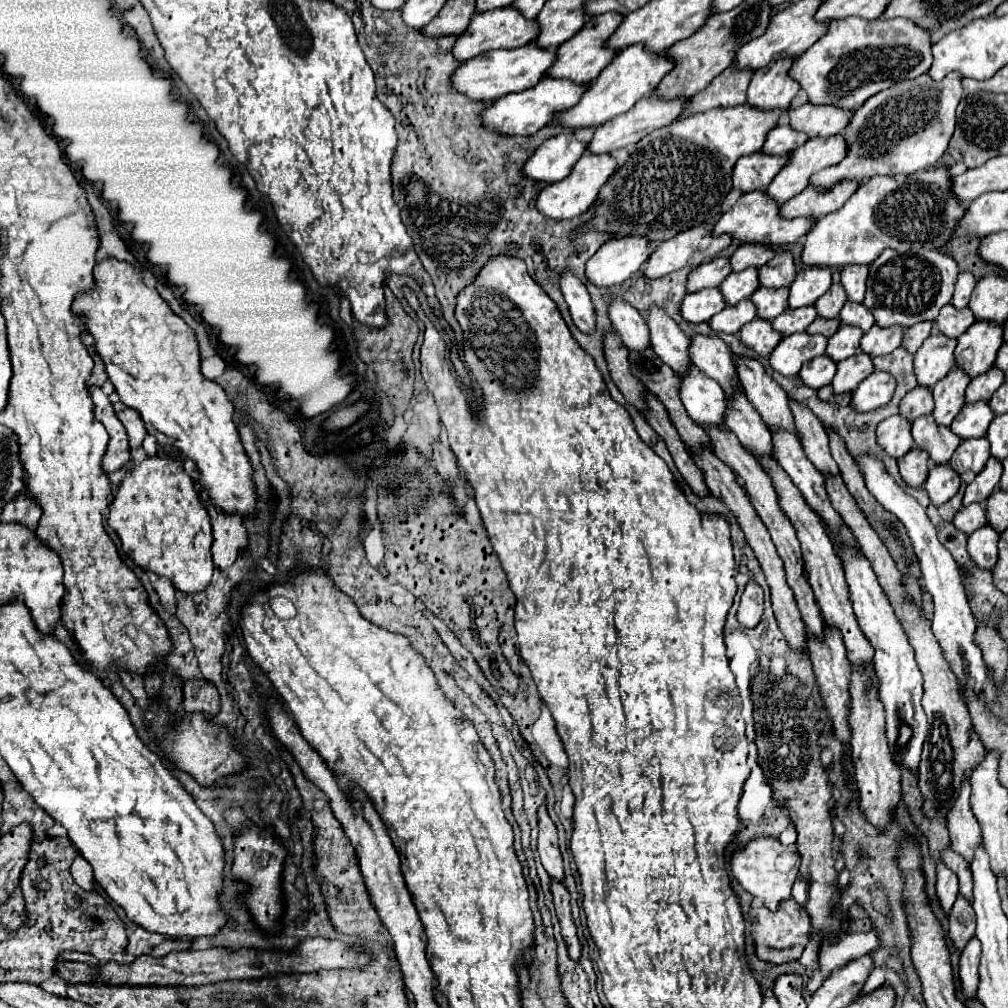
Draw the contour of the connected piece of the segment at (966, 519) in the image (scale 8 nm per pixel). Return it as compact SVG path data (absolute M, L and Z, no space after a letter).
M978 503L962 507L956 515L954 515L954 525L958 531L962 531L964 535L972 535L974 531L978 531L980 527L986 525L986 509Z

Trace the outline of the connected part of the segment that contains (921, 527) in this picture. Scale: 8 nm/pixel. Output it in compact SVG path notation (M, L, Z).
M866 457L866 459L862 459L862 463L858 463L858 467L866 477L866 487L878 499L878 503L882 503L884 509L894 513L908 529L908 535L914 543L914 551L920 559L920 567L924 573L924 587L934 599L932 631L942 647L942 657L950 663L950 669L954 671L954 675L960 683L960 691L964 693L968 681L974 679L974 693L980 693L982 685L986 681L986 667L984 667L984 659L982 659L982 649L978 647L978 643L974 643L978 623L970 611L970 605L968 605L968 599L964 593L964 585L962 585L962 575L960 575L960 569L958 569L954 557L938 541L936 529L930 523L926 511L920 507L920 503L914 497L910 497L908 493L904 493L894 483L894 479L886 473L882 461L878 461L874 457Z

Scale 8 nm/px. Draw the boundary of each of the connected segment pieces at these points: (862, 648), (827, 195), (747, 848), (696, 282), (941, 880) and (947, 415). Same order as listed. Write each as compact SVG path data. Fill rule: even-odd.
M762 459L760 465L766 469L766 473L772 477L774 489L778 493L778 501L780 507L784 509L784 513L788 515L788 519L792 521L796 535L800 539L802 545L802 555L804 555L804 563L806 563L806 573L810 577L810 585L814 589L816 595L816 603L822 611L824 623L830 629L838 629L842 633L844 645L846 645L846 657L850 661L850 665L854 667L854 663L858 663L858 667L866 667L866 663L874 663L874 649L870 647L870 641L866 639L866 635L862 635L862 629L858 627L858 619L852 611L852 603L850 603L850 591L846 587L846 579L844 579L844 571L842 571L842 561L838 559L834 545L822 525L822 519L806 505L804 497L800 495L800 491L794 487L794 483L790 481L790 477L786 475L786 471L782 471L782 467L778 467L776 459Z
M844 181L830 189L816 189L806 187L798 197L792 197L790 201L780 205L780 217L794 219L794 217L810 217L818 219L822 215L828 215L832 211L838 211L848 197L858 189L858 183Z
M764 835L764 837L754 837L748 843L736 847L732 851L732 859L730 859L730 867L732 867L732 875L738 879L738 883L752 893L756 899L760 899L764 903L764 907L768 907L770 911L778 909L778 903L790 897L790 889L792 883L798 875L798 859L790 861L794 865L786 865L784 861L784 853L790 847L782 845L776 837L772 835Z
M716 257L708 263L698 265L690 271L686 281L686 293L696 293L702 289L718 287L730 275L730 263L726 257Z
M944 863L936 867L936 897L942 911L948 915L958 897L958 879Z
M962 369L950 371L950 375L946 375L946 379L938 381L932 387L932 395L934 395L934 411L932 417L938 425L946 425L950 427L952 419L958 415L958 411L964 405L964 391L970 383L970 377L964 375Z

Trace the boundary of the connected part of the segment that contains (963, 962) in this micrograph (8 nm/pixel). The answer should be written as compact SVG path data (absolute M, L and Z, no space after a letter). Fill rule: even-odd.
M974 937L966 949L962 951L960 957L960 985L962 985L962 993L966 999L976 999L976 991L978 991L978 963L980 963L980 943Z

